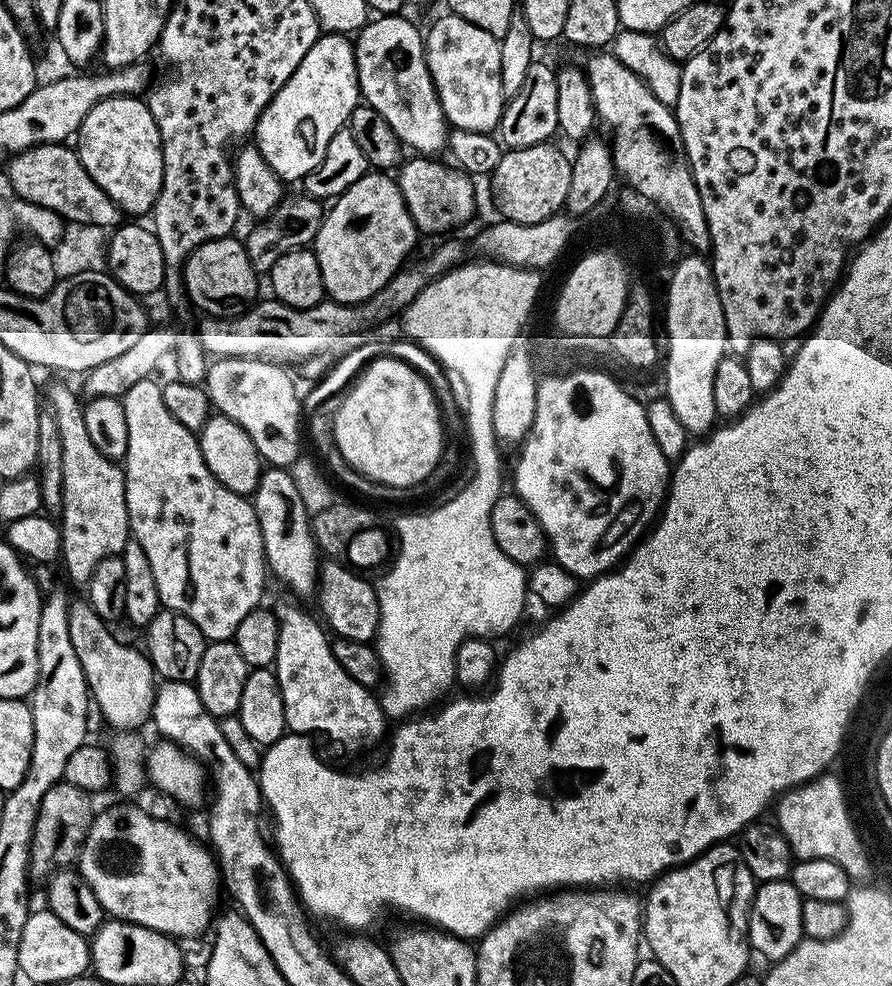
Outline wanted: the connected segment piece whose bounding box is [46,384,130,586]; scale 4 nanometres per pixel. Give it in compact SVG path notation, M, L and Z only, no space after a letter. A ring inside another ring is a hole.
M50 385L46 404L54 418L58 418L58 434L62 434L64 510L58 516L60 556L69 578L84 586L101 562L123 553L130 539L124 470L106 452L98 450L94 442L90 442L83 407L79 403L76 405L76 396L66 385Z

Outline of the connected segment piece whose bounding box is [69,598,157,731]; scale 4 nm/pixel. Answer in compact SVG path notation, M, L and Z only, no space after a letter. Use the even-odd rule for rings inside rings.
M73 599L70 602L69 633L74 650L86 674L89 693L103 718L115 731L137 731L139 727L148 724L152 716L153 702L156 697L156 675L151 660L140 651L120 642L112 633L109 625L98 618L97 612L89 606L87 599Z

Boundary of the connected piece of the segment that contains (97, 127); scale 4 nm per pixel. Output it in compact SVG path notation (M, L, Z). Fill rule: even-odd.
M112 96L109 100L98 102L90 114L80 123L78 133L78 151L80 161L85 170L114 198L121 213L130 215L132 218L140 218L140 215L151 213L154 202L162 190L162 174L164 163L162 162L162 144L158 134L158 126L154 122L154 114L150 114L147 103L135 96Z

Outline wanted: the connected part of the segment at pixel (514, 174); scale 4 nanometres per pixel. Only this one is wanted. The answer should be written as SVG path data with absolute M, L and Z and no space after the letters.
M545 142L525 148L510 148L501 155L490 183L492 200L503 219L513 220L516 224L537 224L564 208L566 194L570 190L572 165L569 157L564 157L554 145Z

